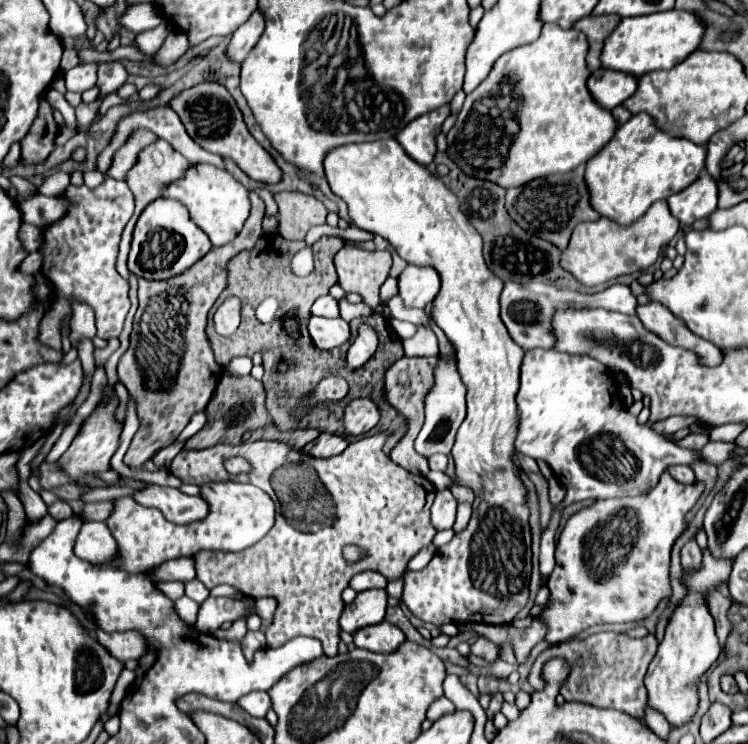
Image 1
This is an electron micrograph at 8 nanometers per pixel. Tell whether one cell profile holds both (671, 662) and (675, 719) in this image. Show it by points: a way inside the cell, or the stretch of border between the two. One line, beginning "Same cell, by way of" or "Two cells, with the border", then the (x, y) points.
Same cell, by way of (673, 691)

